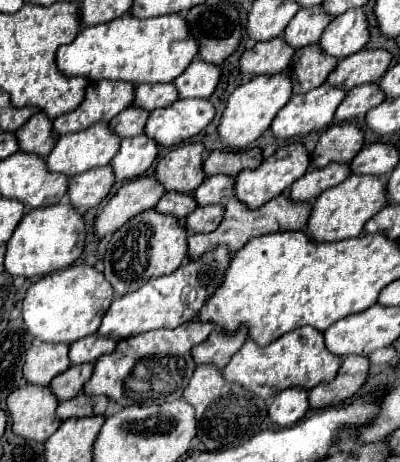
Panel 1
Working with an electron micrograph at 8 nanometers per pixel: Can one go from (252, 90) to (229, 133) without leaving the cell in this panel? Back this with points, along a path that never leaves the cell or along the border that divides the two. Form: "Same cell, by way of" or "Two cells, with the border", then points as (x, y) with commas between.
Same cell, by way of (243, 94)

